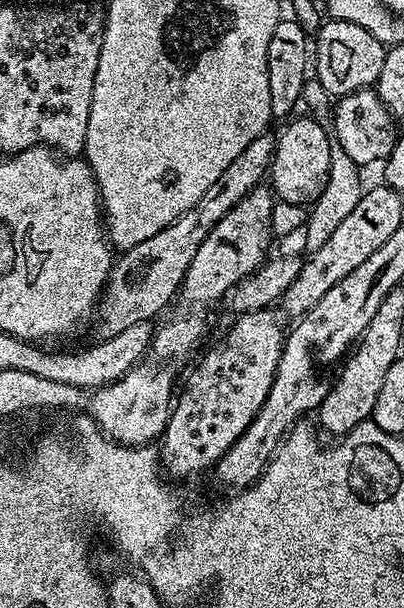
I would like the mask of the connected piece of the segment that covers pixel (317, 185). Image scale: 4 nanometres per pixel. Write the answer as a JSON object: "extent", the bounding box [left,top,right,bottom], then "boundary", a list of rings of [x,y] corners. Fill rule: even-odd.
{"extent":[271,116,330,206],"boundary":[[[309,116],[298,122],[290,121],[282,134],[276,135],[271,165],[271,190],[282,203],[295,206],[313,204],[324,190],[330,163],[330,131]],[[281,197],[281,198],[280,198]]]}

